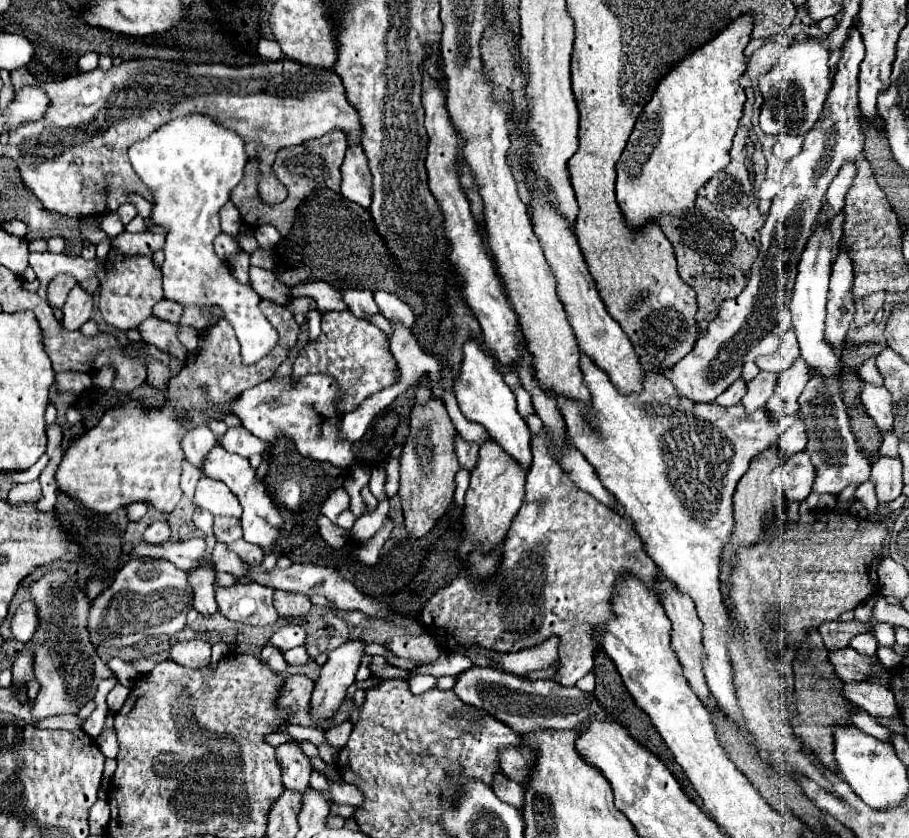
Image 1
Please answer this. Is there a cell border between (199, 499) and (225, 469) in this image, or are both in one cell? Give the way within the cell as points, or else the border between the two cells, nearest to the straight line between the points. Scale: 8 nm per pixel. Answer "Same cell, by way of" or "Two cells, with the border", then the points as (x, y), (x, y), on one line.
Two cells, with the border (203, 475), (224, 482), (234, 492), (243, 508), (241, 518)

